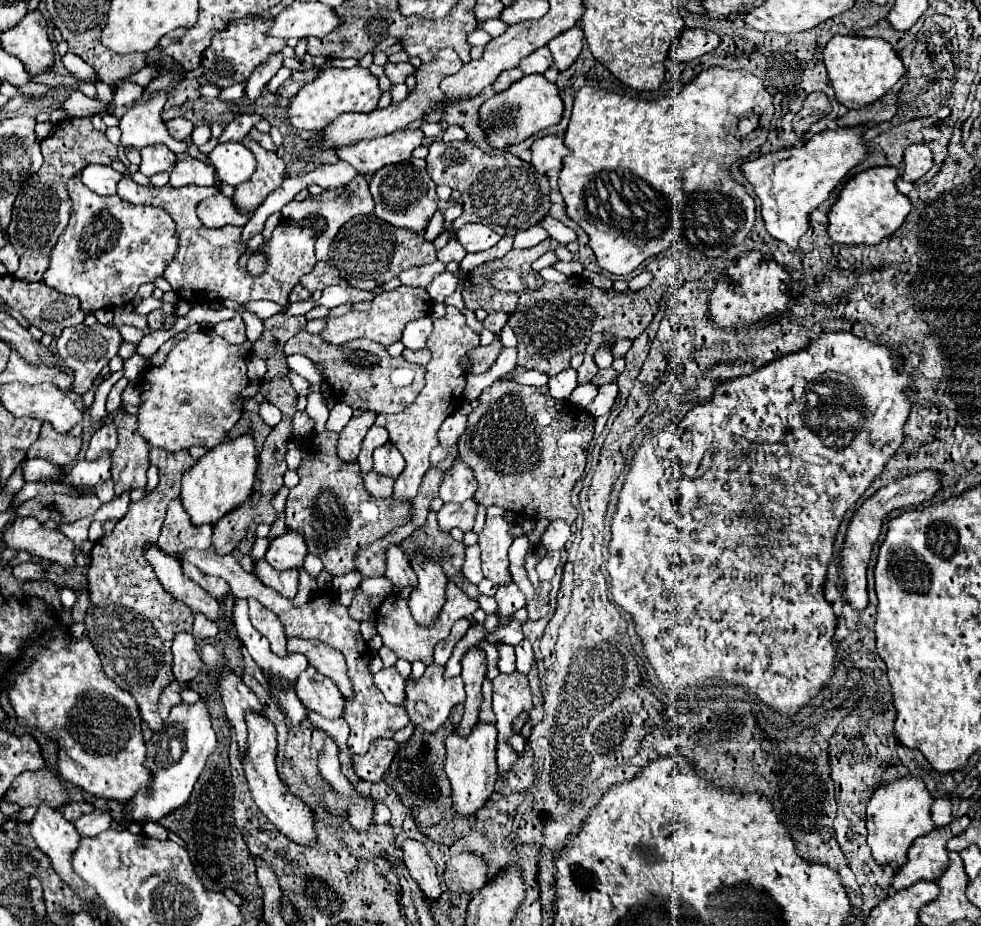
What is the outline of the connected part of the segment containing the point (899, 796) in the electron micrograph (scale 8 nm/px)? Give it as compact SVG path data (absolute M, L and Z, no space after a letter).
M902 776L896 778L894 782L880 784L878 790L874 790L866 806L866 828L868 828L868 846L872 850L872 856L880 864L896 862L896 866L902 866L906 862L906 854L912 842L934 830L934 822L930 818L930 804L932 796L926 790L924 780L920 778Z

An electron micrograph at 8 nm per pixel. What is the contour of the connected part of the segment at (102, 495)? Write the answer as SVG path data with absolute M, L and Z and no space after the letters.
M106 480L106 482L98 484L98 492L96 492L96 496L98 496L102 502L112 500L112 498L116 496L116 494L114 494L114 484L112 484L112 480Z

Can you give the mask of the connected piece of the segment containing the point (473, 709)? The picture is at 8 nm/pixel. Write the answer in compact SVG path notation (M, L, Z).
M470 648L466 656L462 658L462 680L466 686L466 702L464 702L464 718L456 726L456 732L460 736L468 736L470 730L478 722L478 710L482 702L482 682L486 676L486 656L484 650L474 652Z

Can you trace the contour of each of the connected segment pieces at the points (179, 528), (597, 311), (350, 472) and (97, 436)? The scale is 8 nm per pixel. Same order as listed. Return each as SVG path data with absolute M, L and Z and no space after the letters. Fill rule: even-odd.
M178 498L168 504L162 534L158 538L158 548L162 548L162 552L180 560L180 554L188 550L208 550L210 538L212 526L198 528L190 524L190 516L186 516Z
M662 256L650 260L648 270L652 274L652 282L630 296L624 296L616 290L600 290L582 276L570 278L562 284L544 282L542 288L530 290L515 271L504 269L492 273L491 283L494 288L515 292L520 296L518 308L514 316L510 316L510 324L514 326L518 338L518 366L554 376L570 366L574 354L586 352L586 346L596 332L604 334L604 342L608 338L634 340L636 336L640 336L654 318L660 296L664 296L670 286L670 278L676 278L676 274L680 272L680 264L670 256Z
M310 432L308 456L306 442L302 446L302 462L296 470L300 484L290 490L286 500L286 528L300 532L306 540L308 552L318 556L324 570L332 576L342 576L354 570L354 556L358 548L372 544L394 528L402 526L410 516L410 504L390 504L390 500L374 500L362 488L358 462L344 462L336 454L338 434Z
M110 420L110 422L102 424L102 426L94 432L94 436L92 436L92 440L90 440L90 446L88 446L88 452L86 452L86 458L88 458L88 460L96 460L96 458L102 454L102 450L112 452L116 446L118 446L116 424Z

